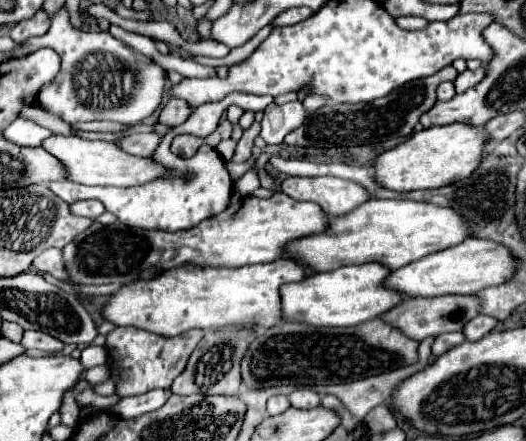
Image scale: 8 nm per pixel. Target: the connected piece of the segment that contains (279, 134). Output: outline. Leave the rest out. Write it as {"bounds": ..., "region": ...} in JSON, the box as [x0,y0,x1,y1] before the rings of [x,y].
{"bounds":[261,101,307,145],"region":[[[291,101],[285,105],[269,105],[261,121],[261,137],[269,145],[279,145],[285,139],[285,135],[301,127],[305,119],[307,111],[301,101]]]}

